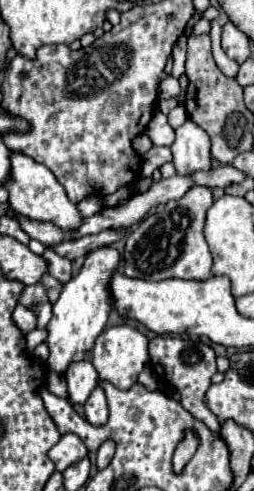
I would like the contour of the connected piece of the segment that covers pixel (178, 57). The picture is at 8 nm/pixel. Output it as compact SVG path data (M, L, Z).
M183 34L173 46L173 70L171 70L173 78L179 78L185 72L185 50L187 50L187 36Z

